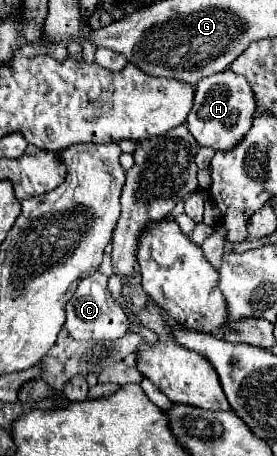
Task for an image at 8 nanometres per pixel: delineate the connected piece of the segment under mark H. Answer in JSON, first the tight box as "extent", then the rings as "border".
{"extent":[188,70,256,150],"border":[[[224,70],[216,76],[206,76],[196,84],[194,108],[188,114],[188,130],[200,146],[210,146],[214,150],[234,148],[252,124],[256,112],[256,98],[252,96],[252,86],[244,76],[236,76],[232,70]]]}

